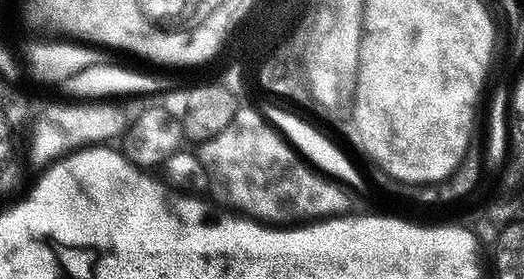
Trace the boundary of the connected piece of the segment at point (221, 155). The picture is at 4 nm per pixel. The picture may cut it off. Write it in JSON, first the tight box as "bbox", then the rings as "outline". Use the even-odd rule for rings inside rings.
{"bbox":[201,109,351,224],"outline":[[[238,109],[232,124],[214,138],[205,139],[201,146],[202,163],[222,185],[229,205],[260,222],[305,224],[351,209],[347,187],[311,166],[257,109]]]}

